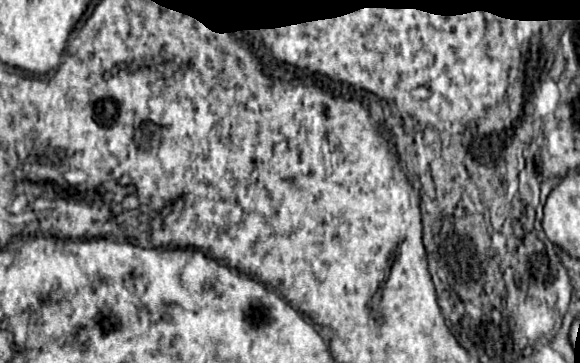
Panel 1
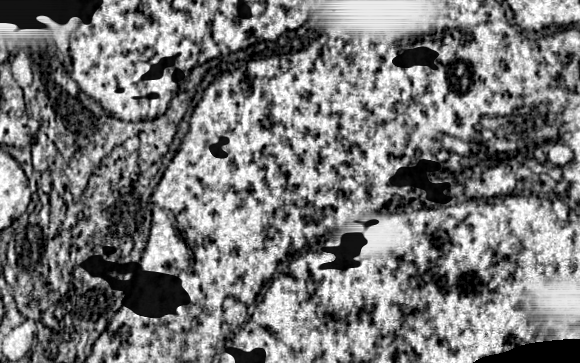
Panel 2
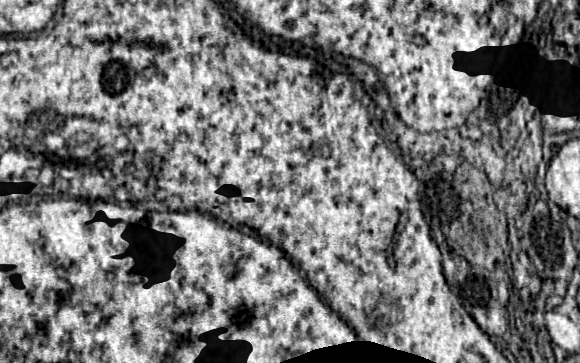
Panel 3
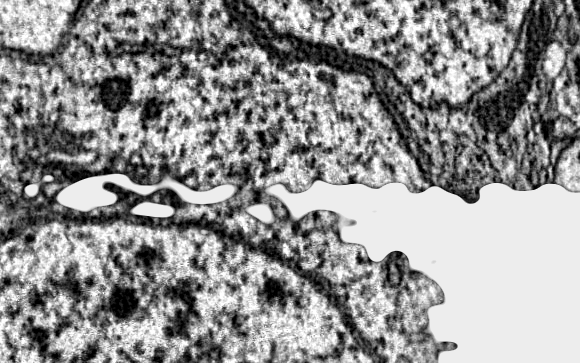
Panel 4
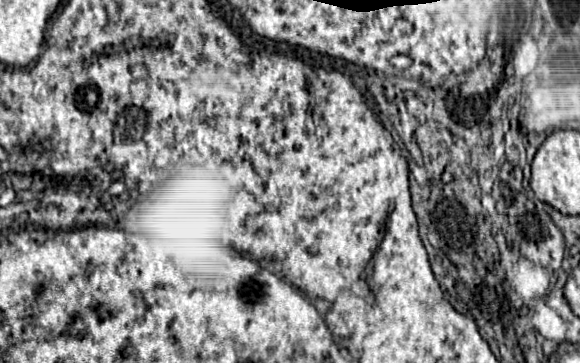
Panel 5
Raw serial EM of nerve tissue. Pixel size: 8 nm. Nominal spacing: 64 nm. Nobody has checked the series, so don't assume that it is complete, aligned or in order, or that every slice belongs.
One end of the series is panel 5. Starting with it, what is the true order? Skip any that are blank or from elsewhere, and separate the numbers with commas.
5, 1, 4, 2, 3

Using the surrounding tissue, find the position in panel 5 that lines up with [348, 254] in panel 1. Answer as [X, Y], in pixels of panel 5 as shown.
[339, 226]

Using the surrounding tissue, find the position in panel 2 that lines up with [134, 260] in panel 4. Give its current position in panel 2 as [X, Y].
[453, 243]

